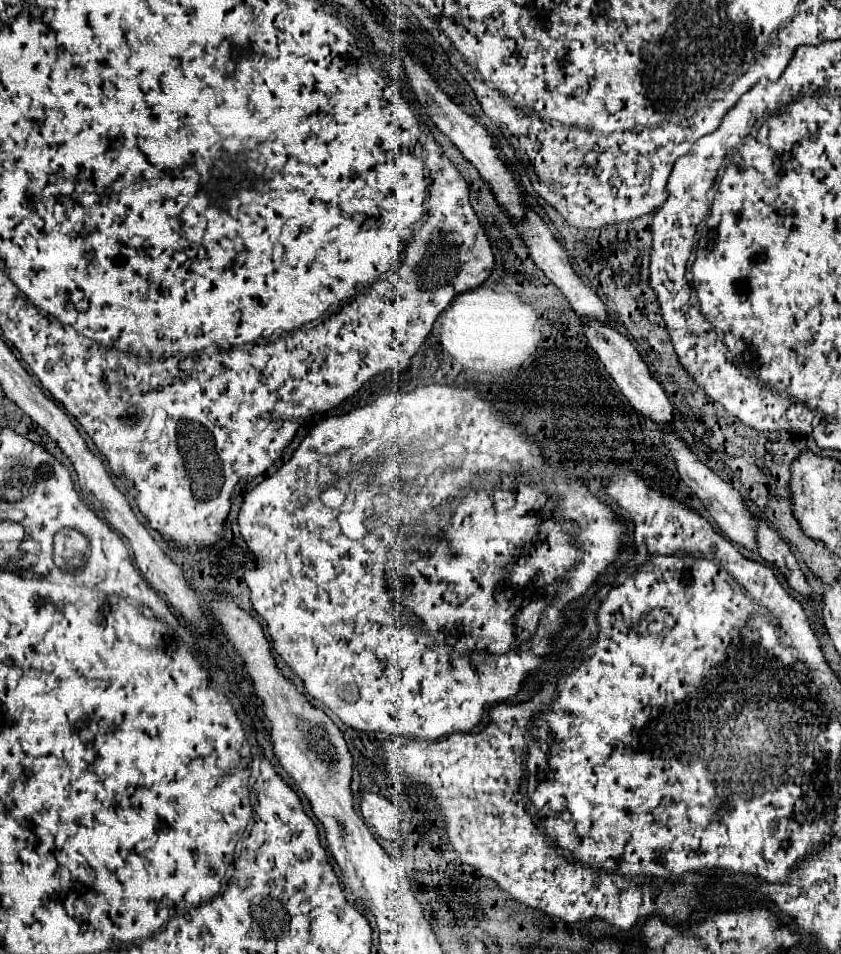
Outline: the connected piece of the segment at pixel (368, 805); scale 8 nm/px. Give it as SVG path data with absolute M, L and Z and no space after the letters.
M361 795L361 815L367 825L375 827L379 837L395 837L401 825L401 811L381 795Z

